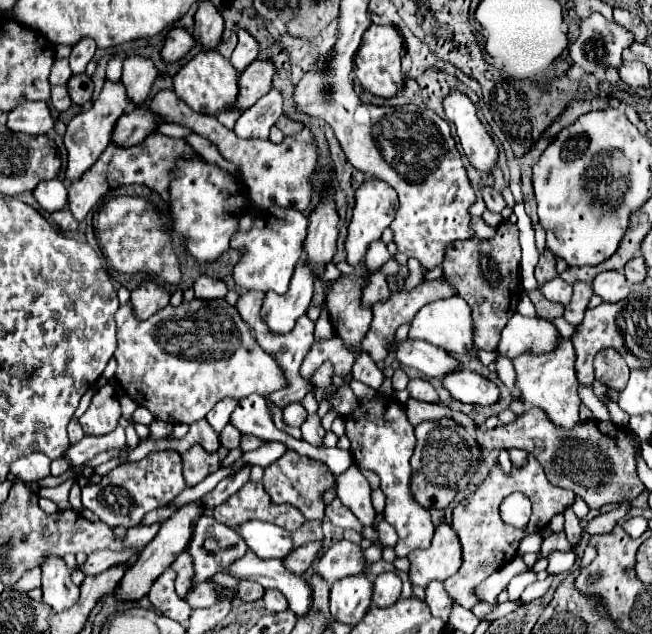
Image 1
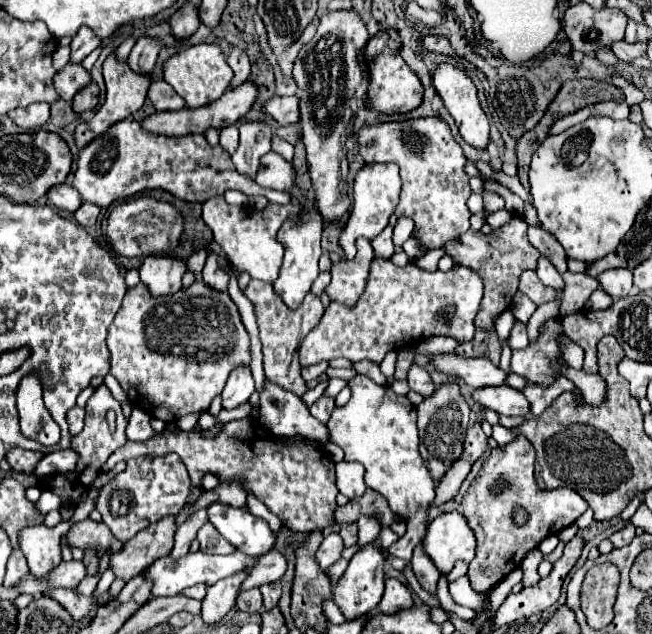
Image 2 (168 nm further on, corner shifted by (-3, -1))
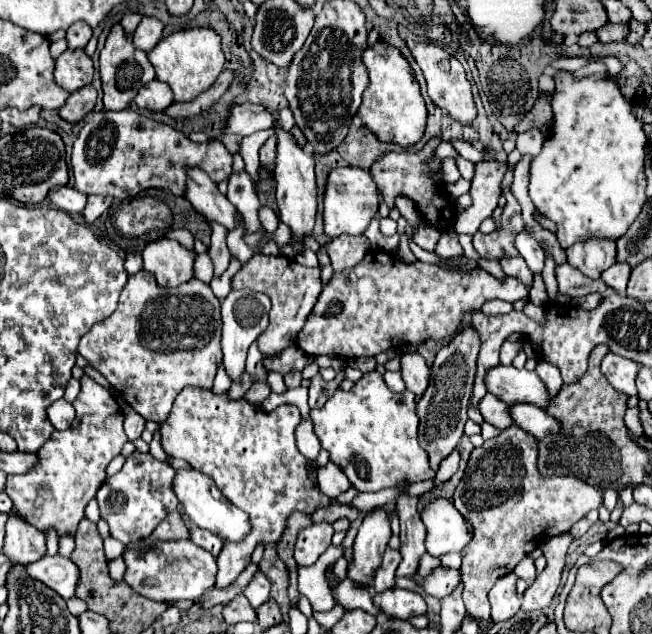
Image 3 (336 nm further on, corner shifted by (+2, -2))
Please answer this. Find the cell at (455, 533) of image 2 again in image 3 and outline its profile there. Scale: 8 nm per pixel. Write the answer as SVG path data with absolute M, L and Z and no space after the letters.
M436 499L428 503L422 511L422 521L428 529L426 551L432 557L460 553L472 539L472 531L468 531L466 519L448 499Z

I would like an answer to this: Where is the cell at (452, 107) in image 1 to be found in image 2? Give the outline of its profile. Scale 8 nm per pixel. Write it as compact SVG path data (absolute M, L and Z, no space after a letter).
M437 64L435 70L431 72L431 76L433 76L433 88L437 90L445 108L453 116L463 140L469 142L471 146L479 148L479 150L487 148L487 144L489 144L489 120L479 106L477 88L475 88L473 80L467 76L467 72L461 70L459 66L455 66L455 64Z

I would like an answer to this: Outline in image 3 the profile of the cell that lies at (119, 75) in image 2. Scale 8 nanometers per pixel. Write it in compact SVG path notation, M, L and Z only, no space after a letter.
M114 25L108 39L106 39L106 45L104 49L100 51L100 59L98 59L98 71L102 75L102 89L104 89L104 109L114 109L114 111L120 111L120 109L126 109L134 97L136 97L136 91L140 87L144 87L146 83L150 83L154 79L154 67L152 63L148 61L146 53L136 49L132 45L132 35L126 35L122 25Z

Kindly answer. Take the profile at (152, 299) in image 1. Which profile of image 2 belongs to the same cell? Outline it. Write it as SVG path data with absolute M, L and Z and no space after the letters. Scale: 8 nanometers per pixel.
M147 256L139 268L141 282L149 286L153 296L167 296L181 290L181 278L187 272L187 262L169 256Z

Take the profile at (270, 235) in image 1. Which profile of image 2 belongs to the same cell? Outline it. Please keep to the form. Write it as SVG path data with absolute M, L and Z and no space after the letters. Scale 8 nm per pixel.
M215 196L203 202L203 220L211 228L215 242L219 242L227 252L231 264L239 272L249 272L251 278L265 282L273 282L277 278L283 262L283 250L281 244L275 242L275 234L285 222L285 218L299 214L299 204L279 206L277 214L275 214L275 206L277 204L269 204L269 208L259 212L253 206L231 206L225 202L223 196Z

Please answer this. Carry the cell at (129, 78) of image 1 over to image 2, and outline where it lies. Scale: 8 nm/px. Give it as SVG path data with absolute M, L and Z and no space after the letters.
M141 36L137 40L137 44L133 46L127 62L129 62L129 66L133 66L133 70L137 70L141 74L149 74L155 66L159 50L161 50L161 42L157 38Z

